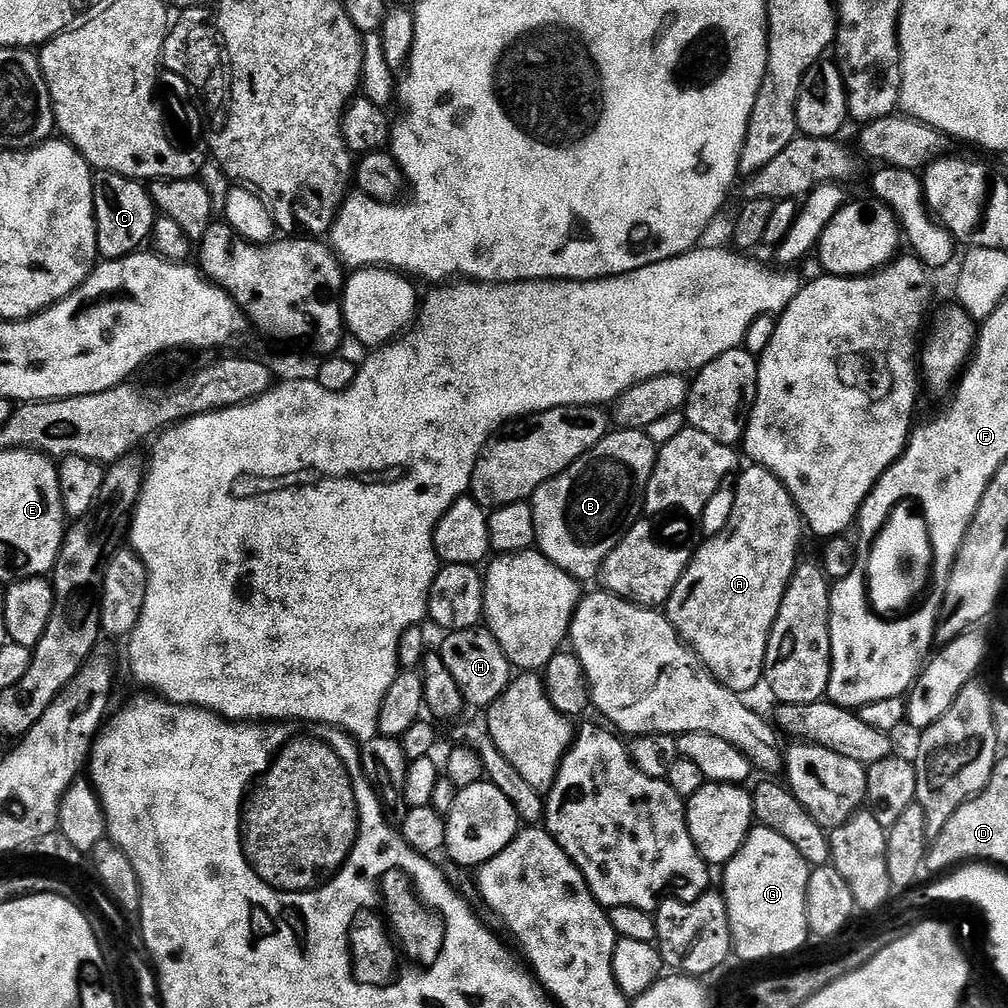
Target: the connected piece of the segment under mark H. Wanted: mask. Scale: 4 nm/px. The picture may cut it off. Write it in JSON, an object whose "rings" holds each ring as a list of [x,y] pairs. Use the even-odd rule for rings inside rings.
{"rings":[[[477,626],[449,632],[445,640],[438,645],[438,651],[446,670],[458,682],[458,690],[462,690],[465,705],[481,710],[487,709],[508,688],[514,676],[514,669],[509,664],[502,646],[493,638],[487,627]]]}

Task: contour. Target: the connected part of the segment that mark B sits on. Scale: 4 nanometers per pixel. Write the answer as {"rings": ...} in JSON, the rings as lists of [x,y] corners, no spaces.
{"rings":[[[612,430],[561,473],[560,484],[548,482],[548,488],[538,486],[539,492],[560,492],[560,496],[564,496],[560,520],[564,520],[564,536],[568,536],[576,548],[584,548],[584,552],[599,549],[600,556],[596,556],[596,560],[604,560],[613,552],[641,511],[657,451],[658,445],[649,438],[647,431]]]}

